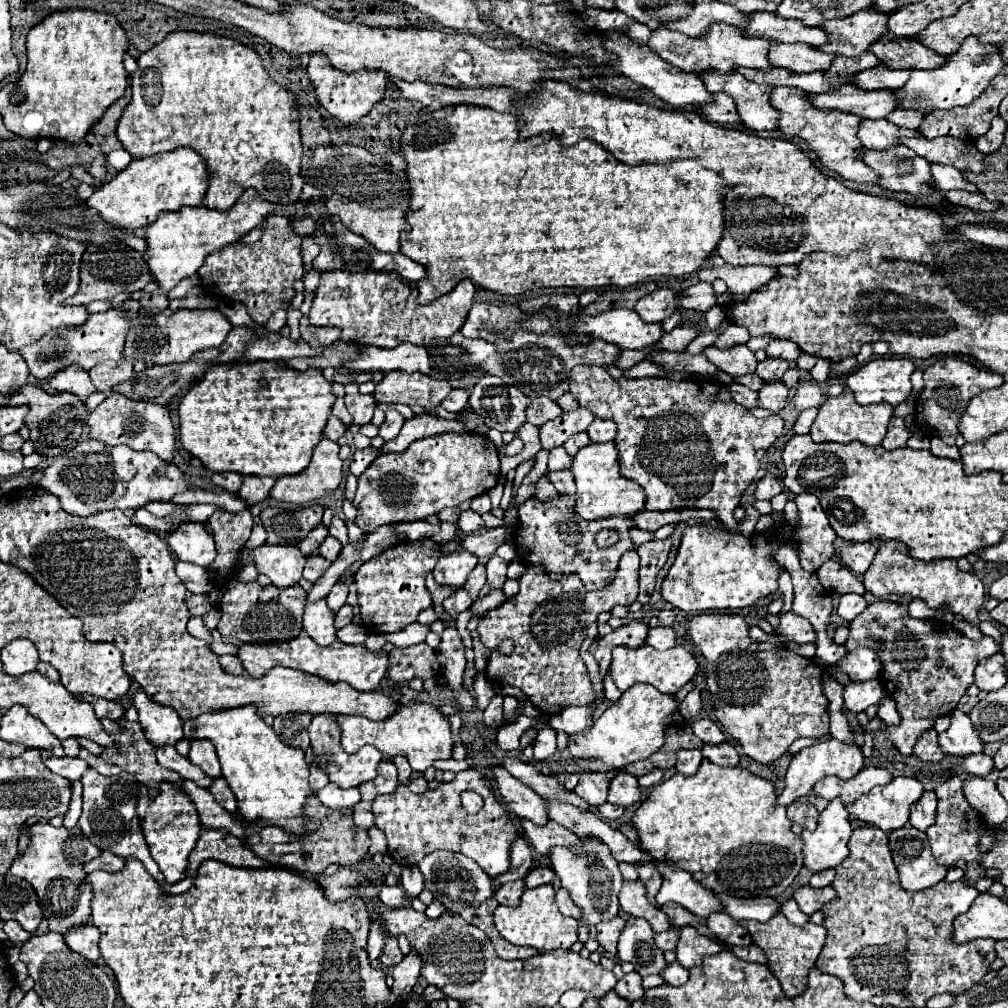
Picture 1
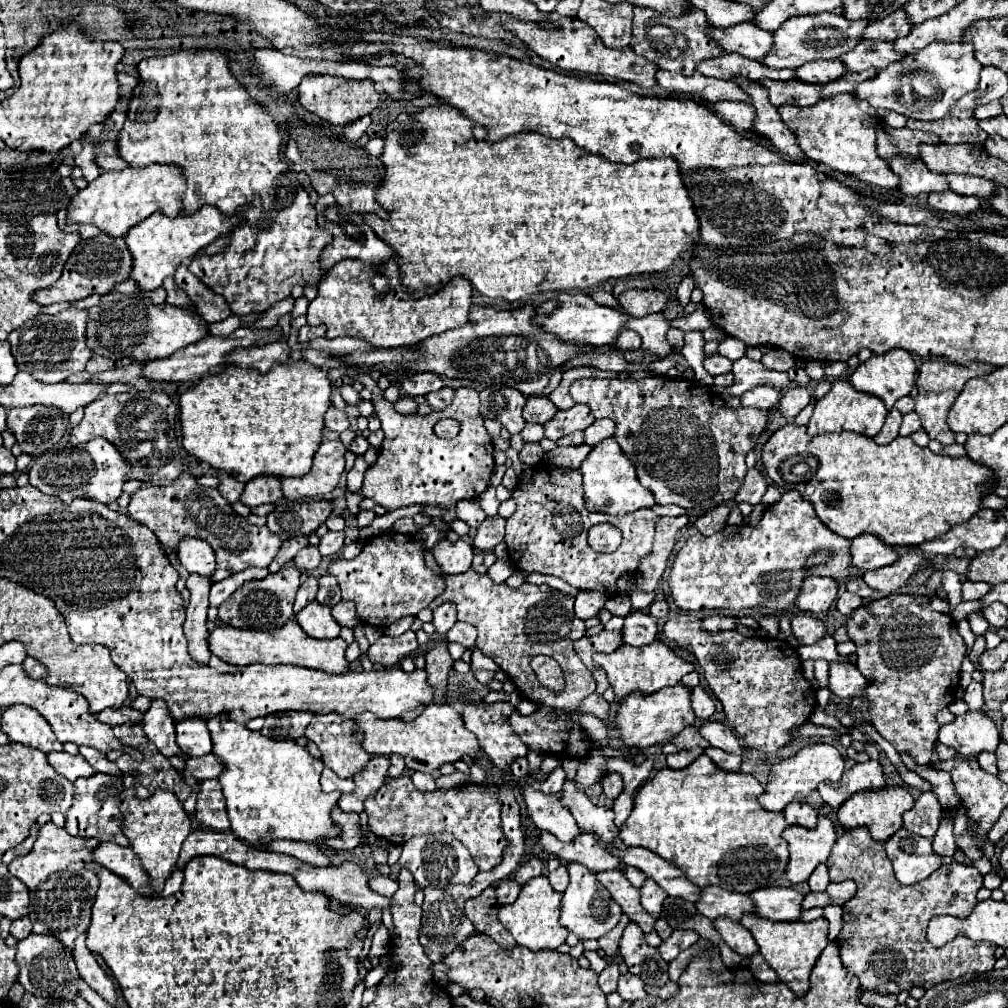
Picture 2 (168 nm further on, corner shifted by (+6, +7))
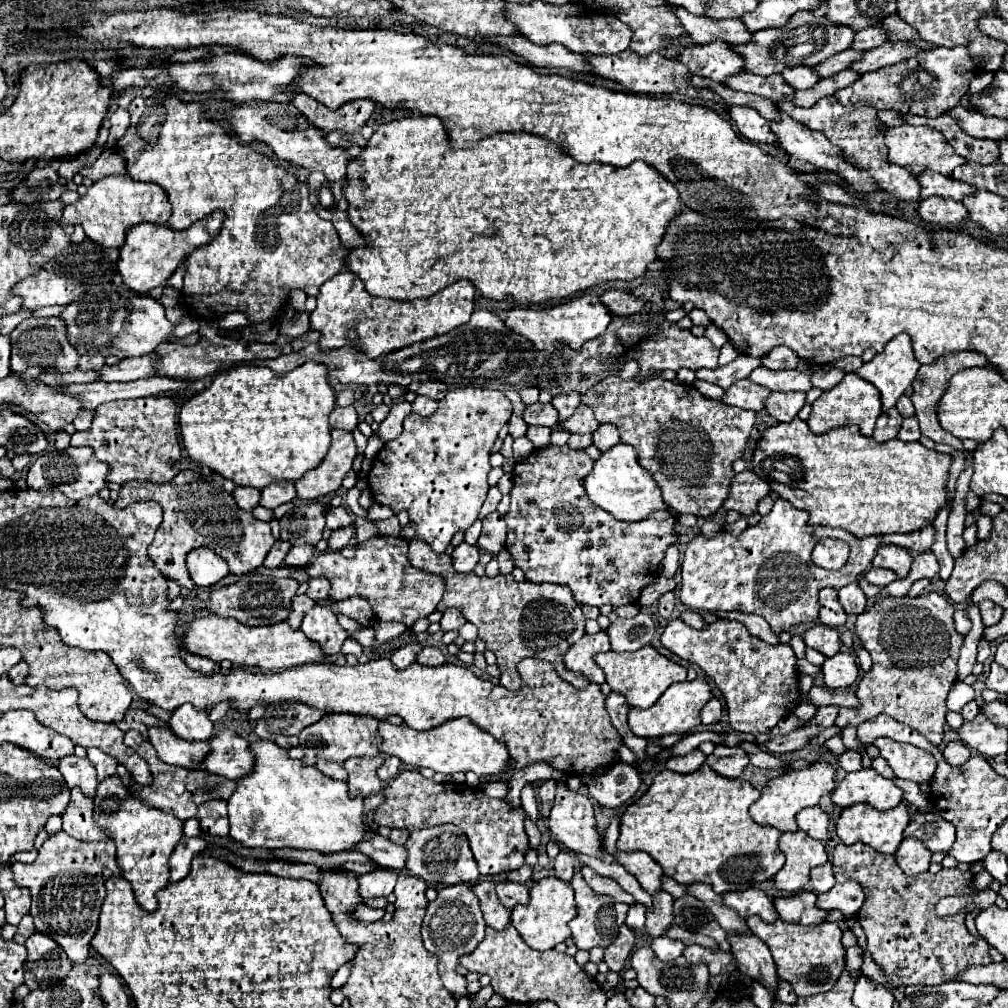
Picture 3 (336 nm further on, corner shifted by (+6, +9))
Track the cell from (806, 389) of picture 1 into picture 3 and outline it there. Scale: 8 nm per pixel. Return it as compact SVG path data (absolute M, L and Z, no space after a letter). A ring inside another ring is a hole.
M774 391L768 401L764 401L764 409L780 423L788 423L792 421L798 411L802 409L802 405L806 403L806 393L800 393L800 391Z

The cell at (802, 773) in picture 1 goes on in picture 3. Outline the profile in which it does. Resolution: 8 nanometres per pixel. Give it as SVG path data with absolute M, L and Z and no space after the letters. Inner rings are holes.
M818 761L818 763L812 763L810 767L806 769L800 769L800 771L792 771L792 773L782 773L778 775L776 779L772 779L764 789L762 789L762 795L760 799L750 807L750 815L756 823L760 825L768 825L768 827L776 827L780 829L782 833L786 831L796 831L798 825L796 825L796 813L804 807L814 807L818 805L820 797L826 795L826 793L832 793L836 789L836 783L834 783L834 769L824 763L824 761Z

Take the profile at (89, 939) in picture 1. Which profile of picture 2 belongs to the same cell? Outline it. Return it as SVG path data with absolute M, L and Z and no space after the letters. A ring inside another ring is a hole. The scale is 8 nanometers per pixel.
M78 935L76 943L74 943L74 961L78 965L78 971L82 975L82 979L98 993L102 995L110 1005L116 1005L116 991L114 991L114 983L106 977L104 969L98 965L96 957L88 951L86 947L86 935Z

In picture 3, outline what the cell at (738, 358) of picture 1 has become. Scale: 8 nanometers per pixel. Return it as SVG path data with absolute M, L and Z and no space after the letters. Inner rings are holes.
M758 367L750 373L750 381L758 383L758 385L764 385L768 387L770 391L810 391L812 383L810 383L810 377L812 373L816 373L820 367L808 367L806 371L798 371L798 369L792 369L792 371L770 371L766 367Z

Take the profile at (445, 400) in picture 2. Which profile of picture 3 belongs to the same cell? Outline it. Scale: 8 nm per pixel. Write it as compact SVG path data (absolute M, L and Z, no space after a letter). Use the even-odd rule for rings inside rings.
M418 395L412 403L412 411L416 411L420 417L428 417L430 413L436 411L436 407L438 407L436 401L430 401L428 397L422 397L422 395Z

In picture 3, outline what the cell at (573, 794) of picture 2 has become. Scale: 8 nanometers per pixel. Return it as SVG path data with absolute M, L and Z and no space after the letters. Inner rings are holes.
M618 851L616 861L620 865L624 865L650 895L662 891L662 875L664 873L662 873L660 865L656 865L656 861L652 861L652 857L648 853L642 853L642 851L620 853Z

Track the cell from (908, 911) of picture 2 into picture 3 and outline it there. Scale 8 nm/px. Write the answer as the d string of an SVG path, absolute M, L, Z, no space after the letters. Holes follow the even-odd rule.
M864 843L856 845L836 845L832 853L832 865L834 865L834 877L836 882L843 883L846 880L855 880L866 893L864 907L858 913L858 921L866 931L868 937L868 951L872 953L872 959L886 971L888 981L898 985L938 985L952 977L956 977L960 971L964 971L970 965L988 965L992 963L988 949L990 945L982 937L972 937L958 917L938 917L936 915L936 903L942 897L948 895L964 895L970 893L966 885L966 873L960 873L958 869L940 869L936 875L932 873L920 873L914 877L908 877L902 873L902 869L896 865L894 857L888 857L884 853L876 853L874 849L868 849Z

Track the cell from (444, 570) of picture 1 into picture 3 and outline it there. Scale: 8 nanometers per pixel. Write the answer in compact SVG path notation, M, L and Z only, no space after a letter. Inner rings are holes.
M460 543L454 553L452 553L452 563L454 569L460 573L470 573L480 557L480 549L476 545L468 545L468 543Z

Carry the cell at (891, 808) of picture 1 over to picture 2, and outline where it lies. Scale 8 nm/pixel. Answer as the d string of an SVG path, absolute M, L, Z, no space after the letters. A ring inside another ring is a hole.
M890 785L882 787L880 791L858 791L852 795L852 799L846 799L838 809L838 821L846 829L854 829L860 825L866 825L874 839L886 841L892 833L896 833L902 827L902 813L914 805L914 799L910 791L902 785Z

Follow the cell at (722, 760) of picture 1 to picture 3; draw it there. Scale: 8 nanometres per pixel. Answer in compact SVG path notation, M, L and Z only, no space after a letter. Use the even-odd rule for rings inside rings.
M718 745L714 749L714 753L706 757L706 763L718 775L728 777L728 779L736 779L742 773L742 769L750 763L750 757L748 757L748 753L744 753L744 749Z

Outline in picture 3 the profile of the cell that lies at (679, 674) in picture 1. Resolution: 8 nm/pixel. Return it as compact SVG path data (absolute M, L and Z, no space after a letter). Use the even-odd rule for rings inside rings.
M646 645L646 647L642 647L642 649L634 651L634 653L614 653L614 651L598 653L594 657L594 661L604 671L606 683L610 685L610 689L624 695L630 707L648 709L658 701L658 697L672 683L686 681L686 669L682 665L678 665L678 663L672 663L664 655L660 655L652 645Z

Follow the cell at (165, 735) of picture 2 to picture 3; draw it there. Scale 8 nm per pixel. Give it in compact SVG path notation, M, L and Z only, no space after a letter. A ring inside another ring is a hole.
M152 727L150 743L154 745L158 757L168 765L178 765L186 769L198 769L204 757L210 753L210 745L204 741L180 741L170 729Z

